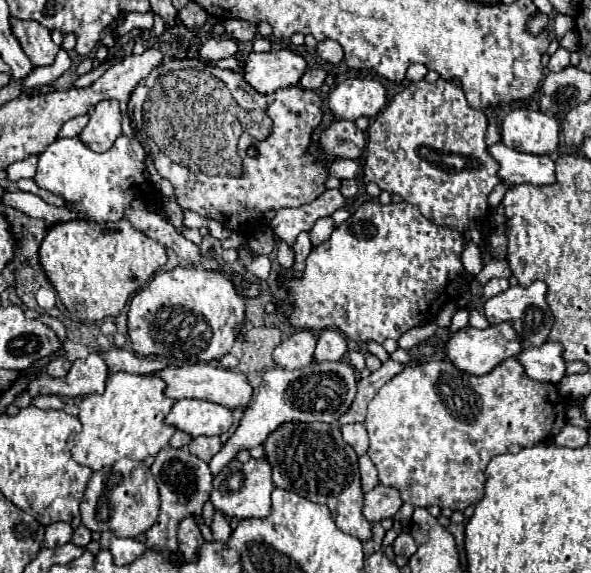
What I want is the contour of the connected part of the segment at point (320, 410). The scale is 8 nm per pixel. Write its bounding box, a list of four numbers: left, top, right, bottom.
[209,361,357,475]

